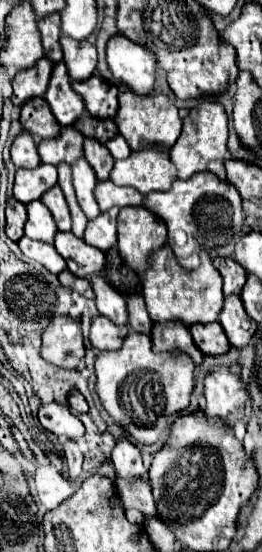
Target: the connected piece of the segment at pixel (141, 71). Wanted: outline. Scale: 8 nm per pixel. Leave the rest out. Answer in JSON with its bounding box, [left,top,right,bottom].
[106,33,156,93]

